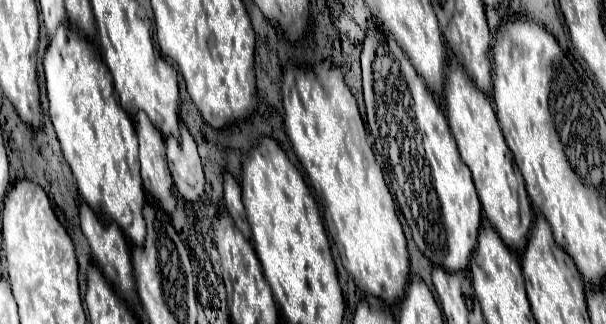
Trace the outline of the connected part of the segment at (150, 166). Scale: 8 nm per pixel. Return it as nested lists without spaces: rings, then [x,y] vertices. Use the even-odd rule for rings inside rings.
[[[139,112],[135,120],[143,186],[161,204],[161,208],[171,214],[175,210],[175,194],[165,160],[165,138],[157,132],[157,128],[153,128],[153,124],[149,124],[149,118],[145,118],[143,112]]]

